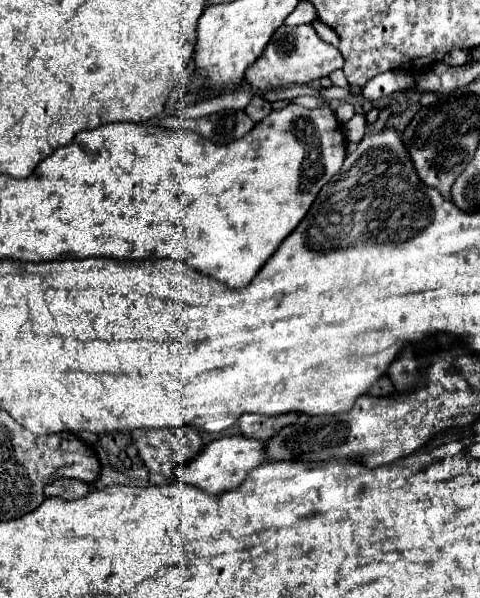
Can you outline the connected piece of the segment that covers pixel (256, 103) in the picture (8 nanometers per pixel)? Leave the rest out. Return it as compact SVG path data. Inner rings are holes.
M255 95L255 97L249 101L249 105L245 107L245 113L257 123L257 121L265 119L265 117L271 113L271 103L269 103L263 95Z

